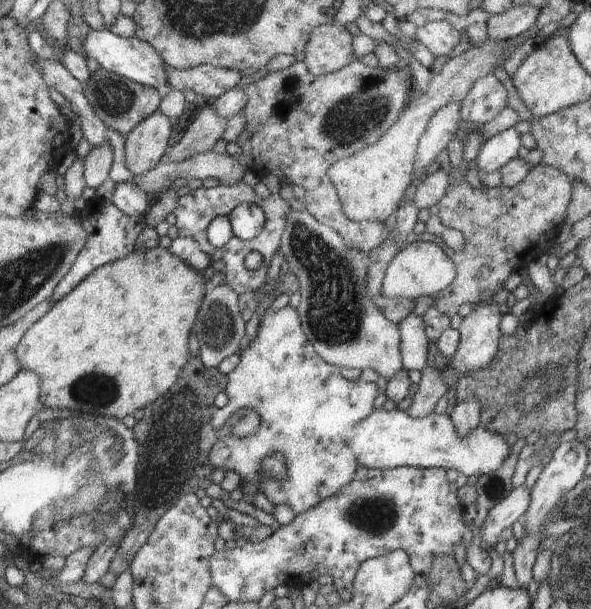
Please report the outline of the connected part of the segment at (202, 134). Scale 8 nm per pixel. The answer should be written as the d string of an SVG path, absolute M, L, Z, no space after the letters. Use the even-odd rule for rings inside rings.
M201 104L194 122L175 146L168 146L163 160L181 161L198 153L213 150L214 144L222 138L228 119L218 116L212 105Z

